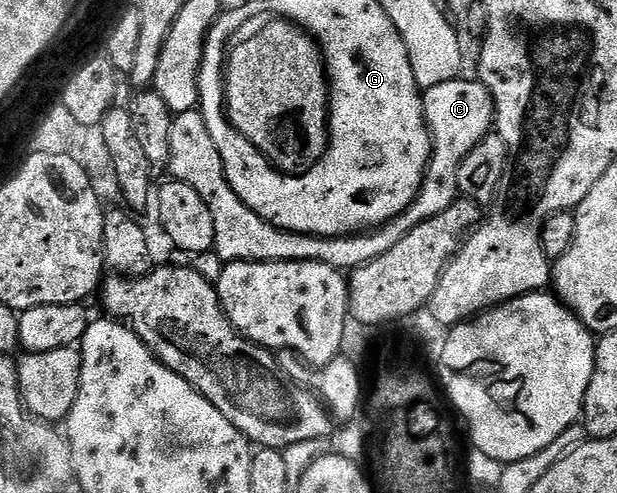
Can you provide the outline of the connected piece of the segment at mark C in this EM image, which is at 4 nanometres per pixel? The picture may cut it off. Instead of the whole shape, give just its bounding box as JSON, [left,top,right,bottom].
[167,79,495,270]

